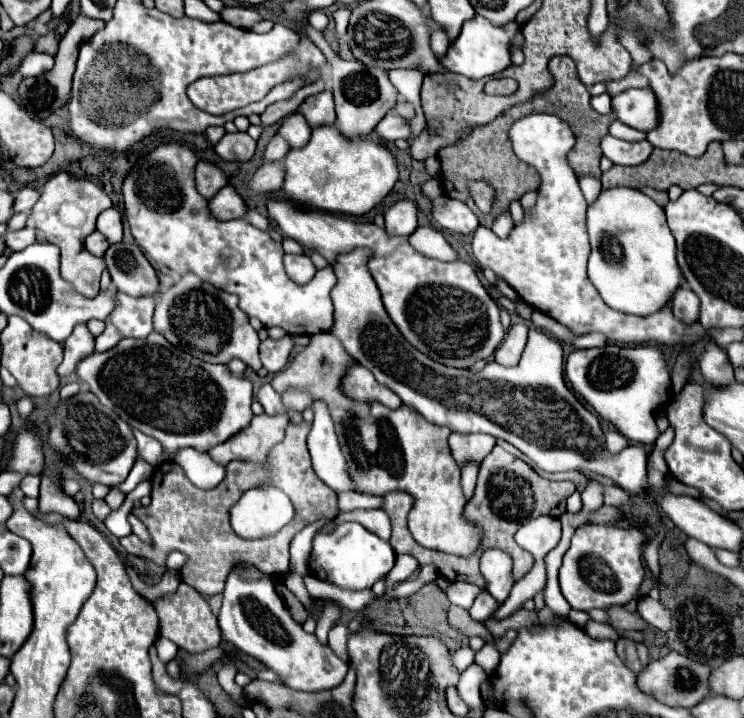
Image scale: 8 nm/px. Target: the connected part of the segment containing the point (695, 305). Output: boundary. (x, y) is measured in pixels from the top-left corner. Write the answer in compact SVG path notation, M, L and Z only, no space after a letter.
M682 284L674 292L674 314L682 318L682 322L692 324L694 320L698 320L698 308L700 308L698 296L690 290L688 284Z

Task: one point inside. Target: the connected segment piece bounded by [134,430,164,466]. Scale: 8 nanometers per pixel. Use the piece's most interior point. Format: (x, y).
(151, 450)

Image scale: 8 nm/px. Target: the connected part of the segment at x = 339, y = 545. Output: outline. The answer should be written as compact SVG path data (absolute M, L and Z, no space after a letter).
M346 522L330 534L316 534L310 556L310 574L320 580L334 582L342 588L364 590L372 588L376 580L386 576L392 570L394 560L396 552L388 540L382 540L378 534L366 530L358 522Z

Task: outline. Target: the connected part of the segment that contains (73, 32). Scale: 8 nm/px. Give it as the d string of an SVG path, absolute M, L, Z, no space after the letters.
M80 14L72 26L68 28L66 36L62 38L60 42L60 48L56 52L56 64L50 72L46 72L44 76L40 78L26 78L20 86L20 102L22 106L30 112L30 116L38 118L38 120L44 120L48 118L52 112L56 112L58 108L62 108L68 100L70 100L70 88L72 88L72 74L76 70L76 60L78 60L78 52L80 52L80 46L90 40L90 36L94 36L94 32L98 32L100 28L104 28L104 22L102 20L94 20L94 18L88 18L84 14Z

